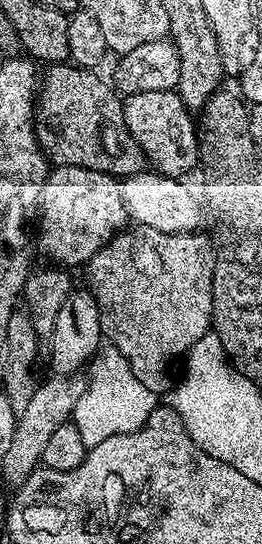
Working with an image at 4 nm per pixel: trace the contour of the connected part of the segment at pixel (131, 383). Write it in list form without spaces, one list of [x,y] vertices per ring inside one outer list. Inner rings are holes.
[[[106,346],[96,363],[97,383],[88,384],[87,394],[79,397],[79,405],[75,405],[71,420],[79,429],[79,437],[83,437],[86,449],[107,441],[107,437],[137,431],[159,406],[158,396],[151,389],[147,389],[147,385],[143,385],[139,377],[135,377],[131,365],[116,347]]]

